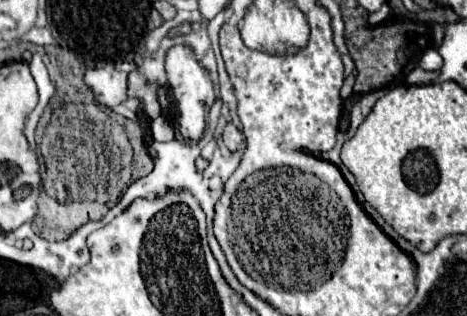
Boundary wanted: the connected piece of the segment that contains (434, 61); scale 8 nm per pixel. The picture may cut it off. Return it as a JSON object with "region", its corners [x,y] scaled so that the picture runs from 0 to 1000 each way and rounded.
{"region":[[[919,155],[919,161],[906,168],[897,206],[901,206],[901,218],[910,218],[910,225],[936,225],[936,218],[944,218],[949,187],[944,187],[944,174],[936,168],[936,155]]]}

